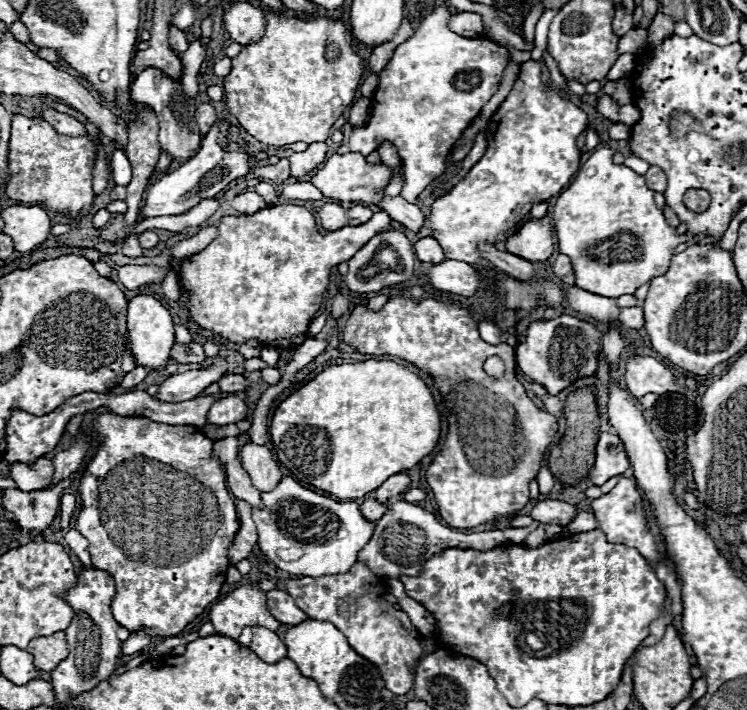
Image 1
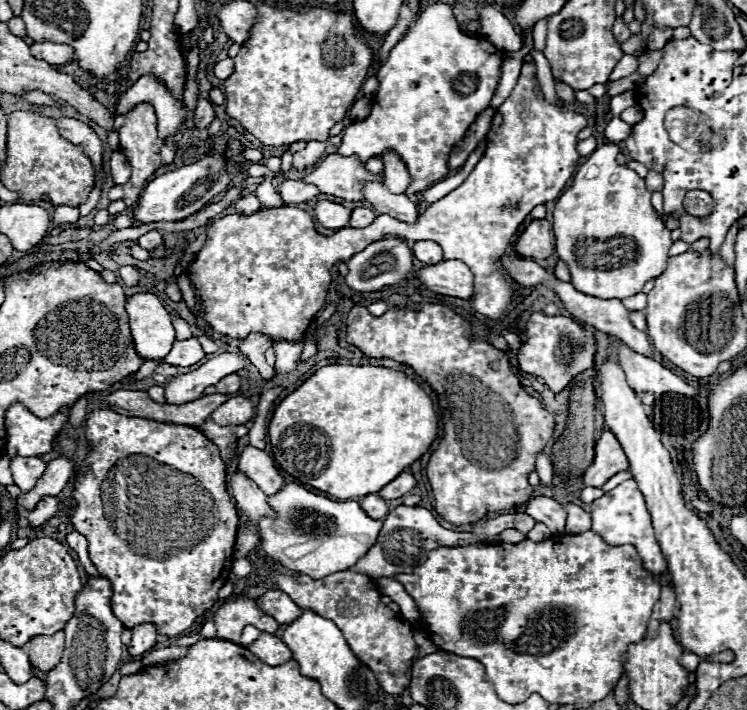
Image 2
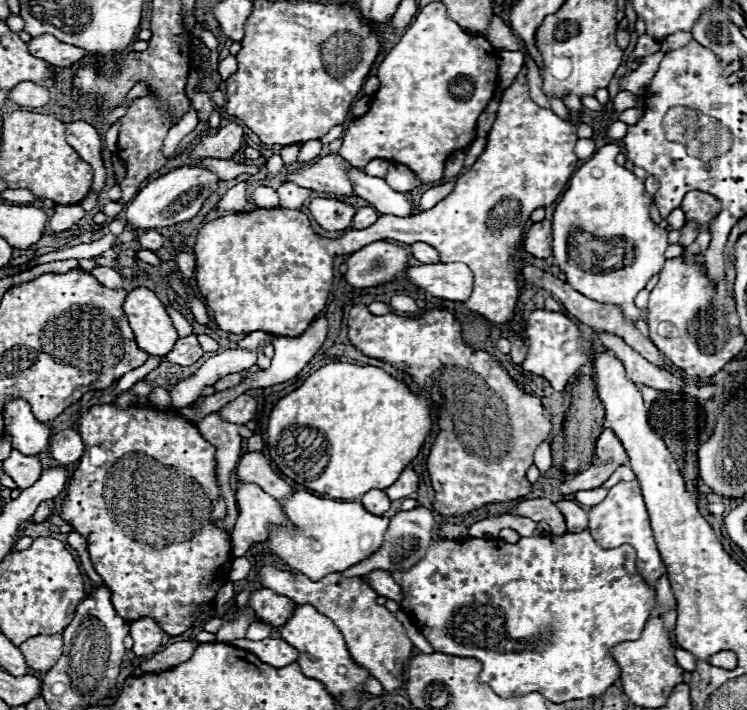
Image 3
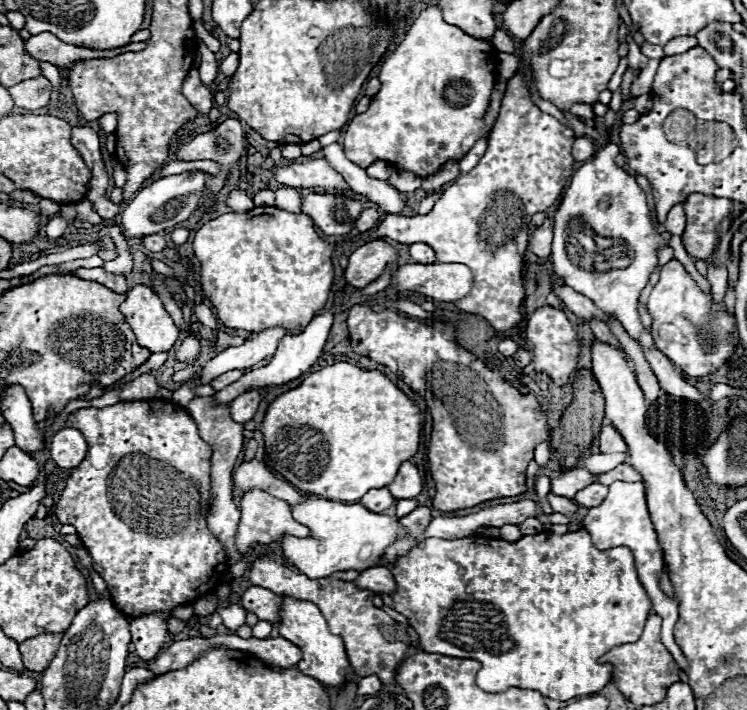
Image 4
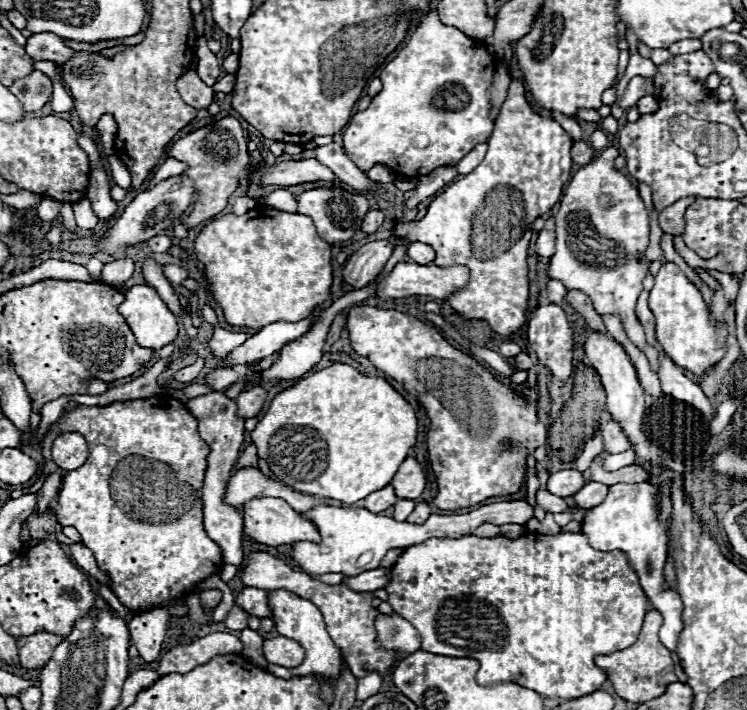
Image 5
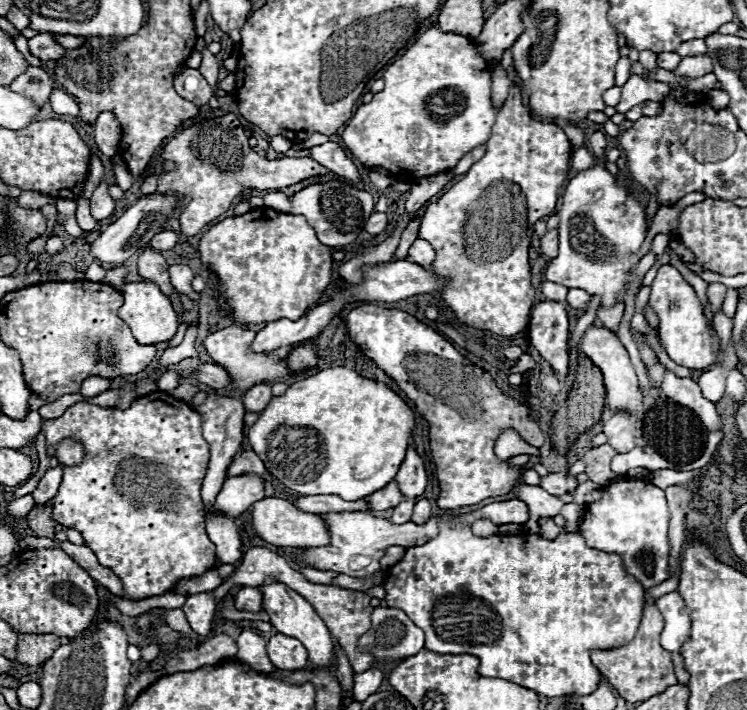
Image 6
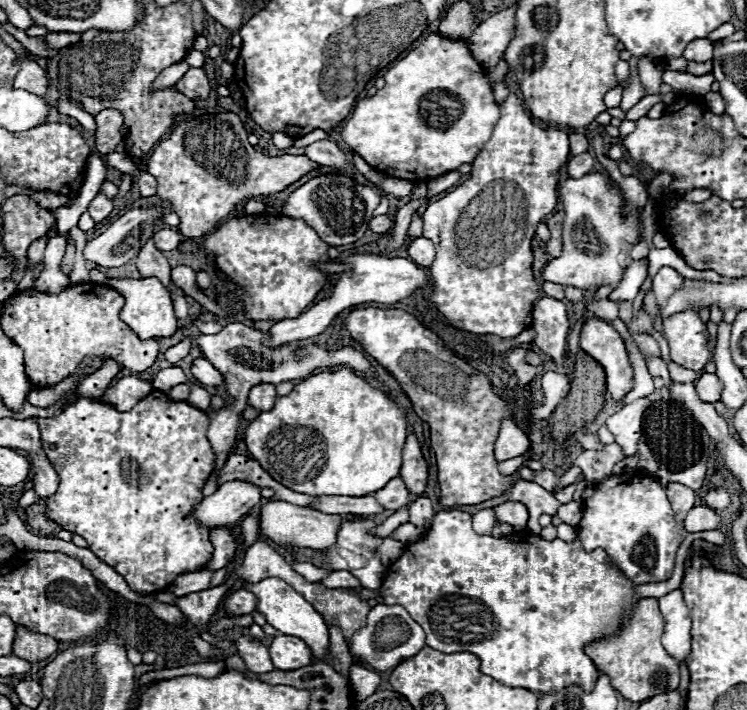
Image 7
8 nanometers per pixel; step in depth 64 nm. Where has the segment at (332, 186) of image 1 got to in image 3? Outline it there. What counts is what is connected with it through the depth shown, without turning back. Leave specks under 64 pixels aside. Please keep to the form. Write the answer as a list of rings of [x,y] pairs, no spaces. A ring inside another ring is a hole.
[[[324,156],[316,160],[312,166],[298,168],[296,172],[286,172],[284,182],[294,182],[296,186],[318,190],[318,192],[354,196],[346,168],[348,168],[348,162],[344,158]]]

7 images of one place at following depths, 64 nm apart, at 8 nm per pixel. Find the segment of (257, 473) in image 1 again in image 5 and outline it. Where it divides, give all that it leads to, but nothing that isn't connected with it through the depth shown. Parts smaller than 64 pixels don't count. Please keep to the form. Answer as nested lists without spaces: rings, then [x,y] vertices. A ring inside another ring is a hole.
[[[242,468],[236,474],[232,474],[232,478],[228,480],[226,486],[226,504],[230,504],[236,510],[242,510],[242,506],[258,496],[274,496],[274,498],[284,498],[296,512],[306,512],[314,506],[320,504],[328,504],[328,506],[336,506],[336,508],[362,508],[362,502],[356,504],[342,504],[340,500],[330,500],[330,498],[320,498],[320,496],[304,496],[300,492],[294,492],[290,486],[284,486],[282,482],[270,480],[266,478],[258,468]]]

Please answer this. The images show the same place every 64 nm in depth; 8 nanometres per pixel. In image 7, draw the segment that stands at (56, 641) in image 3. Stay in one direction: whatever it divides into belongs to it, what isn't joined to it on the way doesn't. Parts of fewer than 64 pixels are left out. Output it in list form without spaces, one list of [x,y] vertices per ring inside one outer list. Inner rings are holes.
[[[16,626],[16,638],[12,648],[16,656],[22,656],[30,662],[40,662],[58,650],[58,642],[50,636],[30,632],[26,626]]]

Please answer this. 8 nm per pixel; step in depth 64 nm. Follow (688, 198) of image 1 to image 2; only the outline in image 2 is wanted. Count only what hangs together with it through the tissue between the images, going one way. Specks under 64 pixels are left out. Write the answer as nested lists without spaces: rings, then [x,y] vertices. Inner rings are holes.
[[[690,190],[684,198],[684,208],[686,212],[690,212],[692,216],[708,216],[714,210],[714,200],[708,192],[704,190]]]

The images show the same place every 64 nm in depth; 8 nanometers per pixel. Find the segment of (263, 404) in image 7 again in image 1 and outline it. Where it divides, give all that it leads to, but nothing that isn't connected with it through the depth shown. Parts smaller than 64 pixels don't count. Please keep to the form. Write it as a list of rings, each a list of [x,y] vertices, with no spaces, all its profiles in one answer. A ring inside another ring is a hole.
[[[228,396],[218,402],[208,412],[208,422],[216,426],[226,426],[226,424],[236,424],[240,420],[246,420],[248,416],[248,406],[242,398],[238,396]]]

